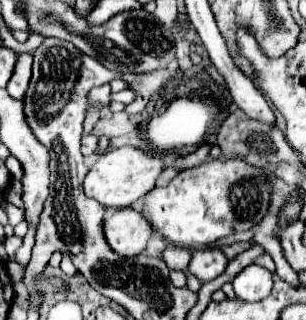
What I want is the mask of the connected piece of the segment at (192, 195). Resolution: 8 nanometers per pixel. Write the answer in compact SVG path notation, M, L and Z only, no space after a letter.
M210 159L178 173L166 187L156 187L144 197L144 213L152 227L176 245L208 245L230 233L248 231L270 209L272 183L268 175L246 159Z

